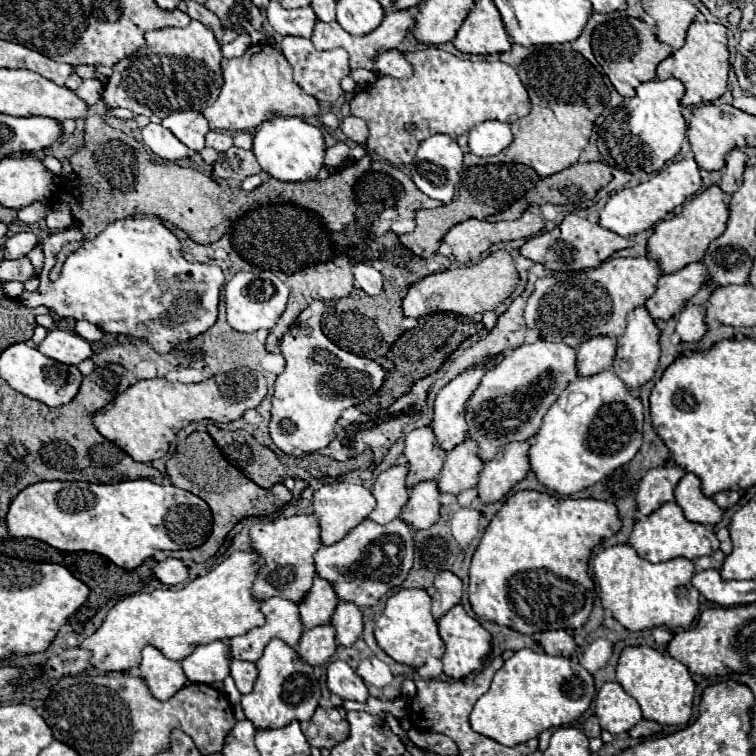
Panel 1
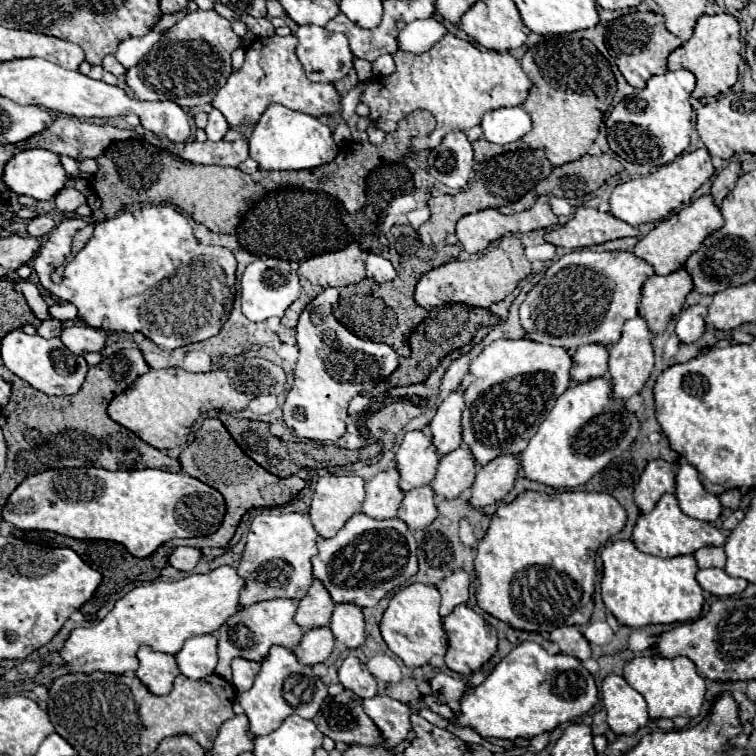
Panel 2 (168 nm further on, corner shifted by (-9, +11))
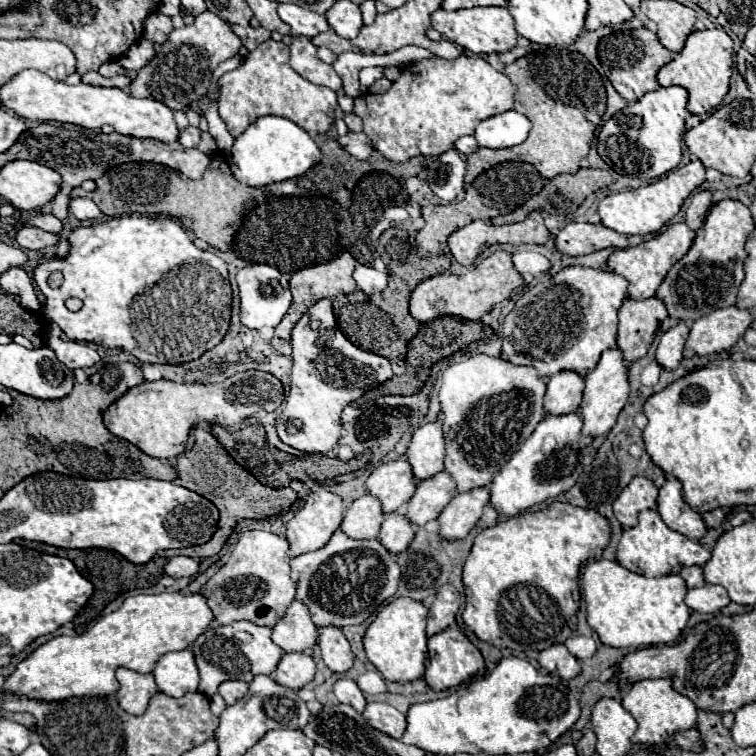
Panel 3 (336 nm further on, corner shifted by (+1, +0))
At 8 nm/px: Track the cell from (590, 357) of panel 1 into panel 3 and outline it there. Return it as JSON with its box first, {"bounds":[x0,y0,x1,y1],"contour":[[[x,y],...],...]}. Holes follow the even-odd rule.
{"bounds":[544,371,584,415],"contour":[[[562,371],[548,379],[544,395],[544,411],[550,415],[574,413],[582,403],[584,379],[574,371]]]}

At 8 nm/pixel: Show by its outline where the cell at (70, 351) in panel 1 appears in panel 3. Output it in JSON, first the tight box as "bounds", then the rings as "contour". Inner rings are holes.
{"bounds":[46,329,100,369],"contour":[[[50,329],[46,335],[46,343],[54,349],[56,357],[70,369],[86,369],[92,367],[94,363],[100,361],[98,351],[88,345],[88,343],[80,343],[80,341],[62,341],[58,339],[58,329]]]}

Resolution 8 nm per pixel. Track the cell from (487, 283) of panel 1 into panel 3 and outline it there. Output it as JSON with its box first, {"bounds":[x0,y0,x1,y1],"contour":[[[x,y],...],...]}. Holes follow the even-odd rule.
{"bounds":[410,249,522,323],"contour":[[[498,249],[490,257],[486,257],[482,263],[472,267],[466,275],[454,275],[446,271],[418,283],[418,287],[412,291],[412,297],[410,297],[410,315],[422,323],[442,315],[478,321],[482,319],[484,313],[492,311],[496,303],[502,303],[504,299],[508,299],[510,293],[520,285],[522,285],[522,275],[512,265],[512,255]]]}

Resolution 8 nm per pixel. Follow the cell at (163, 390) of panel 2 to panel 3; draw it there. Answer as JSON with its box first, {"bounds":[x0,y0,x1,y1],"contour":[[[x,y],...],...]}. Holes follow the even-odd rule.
{"bounds":[104,371,284,459],"contour":[[[244,371],[236,373],[222,383],[200,385],[200,383],[174,383],[174,381],[144,381],[138,387],[126,391],[118,401],[114,401],[104,411],[104,425],[110,433],[120,439],[130,441],[140,451],[156,459],[172,459],[182,451],[176,447],[184,447],[188,441],[188,431],[202,423],[218,423],[222,427],[234,427],[242,423],[246,417],[256,415],[260,409],[274,411],[284,401],[282,383],[264,371]]]}

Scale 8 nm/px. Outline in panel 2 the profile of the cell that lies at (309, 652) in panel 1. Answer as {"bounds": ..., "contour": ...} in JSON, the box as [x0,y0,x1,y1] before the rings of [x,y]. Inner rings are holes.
{"bounds":[294,626,334,664],"contour":[[[328,626],[310,628],[304,632],[302,642],[294,648],[294,654],[302,664],[318,664],[330,658],[334,648],[334,636]]]}

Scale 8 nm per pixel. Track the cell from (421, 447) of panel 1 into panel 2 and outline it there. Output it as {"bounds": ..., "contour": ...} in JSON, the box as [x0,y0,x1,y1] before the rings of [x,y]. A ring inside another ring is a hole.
{"bounds":[396,430,440,492],"contour":[[[422,430],[406,432],[400,450],[396,452],[396,466],[400,470],[400,488],[404,492],[430,484],[434,480],[440,456],[432,448],[432,436]]]}

